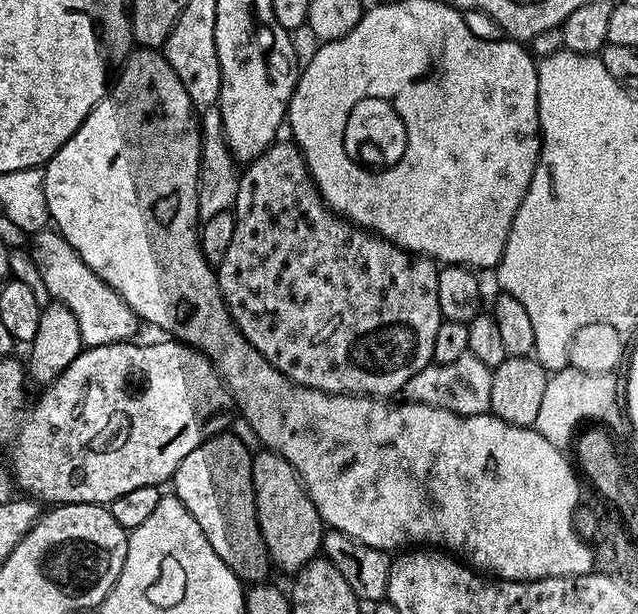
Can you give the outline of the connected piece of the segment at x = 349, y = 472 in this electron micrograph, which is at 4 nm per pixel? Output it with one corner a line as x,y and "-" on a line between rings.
139,47
131,51
121,65
120,71
122,73
119,74
118,81
115,84
113,81
112,87
103,96
102,101
86,115
85,122
74,131
72,138
68,138
64,147
44,165
46,173
44,190
48,198
48,210
53,227
70,243
72,250
80,254
80,258
93,272
108,287
116,290
116,294
120,294
120,298
132,309
139,321
146,323
147,320
148,323
163,328
166,331
163,333
169,334
183,344
189,344
191,348
197,348
209,358
214,369
221,376
223,384
226,385
226,389
229,390
237,411
238,408
242,411
239,412
241,419
247,420
252,430
256,430
263,449
284,457
293,466
306,493
317,506
323,521
331,529
348,534
353,540
383,550
398,547
401,549
403,546
441,546
446,550
462,548
461,559
469,567
499,580
543,580
549,576
591,575
596,568
594,549
574,533
574,511
578,508
579,477
572,464
570,469
570,464
566,461
567,453
561,448
552,446
552,442
548,442
548,438
544,438
533,427
517,428
493,414
459,416
446,409
434,408
432,405
407,402
399,402
400,404
394,404
389,408
386,405
389,403
382,398
371,398
361,394
331,394
315,388
305,388
303,384
294,384
287,376
280,374
280,370
276,370
276,366
272,366
272,362
268,362
268,358
264,358
264,354
260,354
260,350
256,350
256,346
252,346
252,342
244,338
241,330
234,325
229,308
222,301
217,271
206,261
206,255
202,253
198,241
200,231
198,175
202,169
202,133
199,117
190,113
192,105
188,98
188,90
180,86
180,78
176,78
176,70
168,66
165,55
153,48

